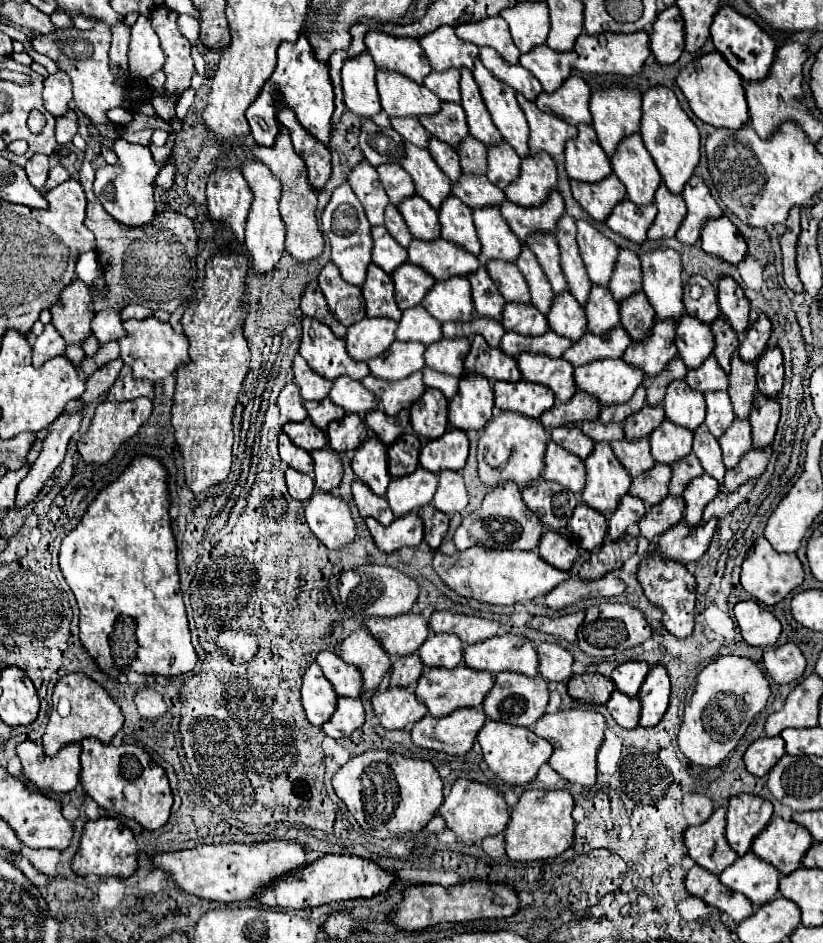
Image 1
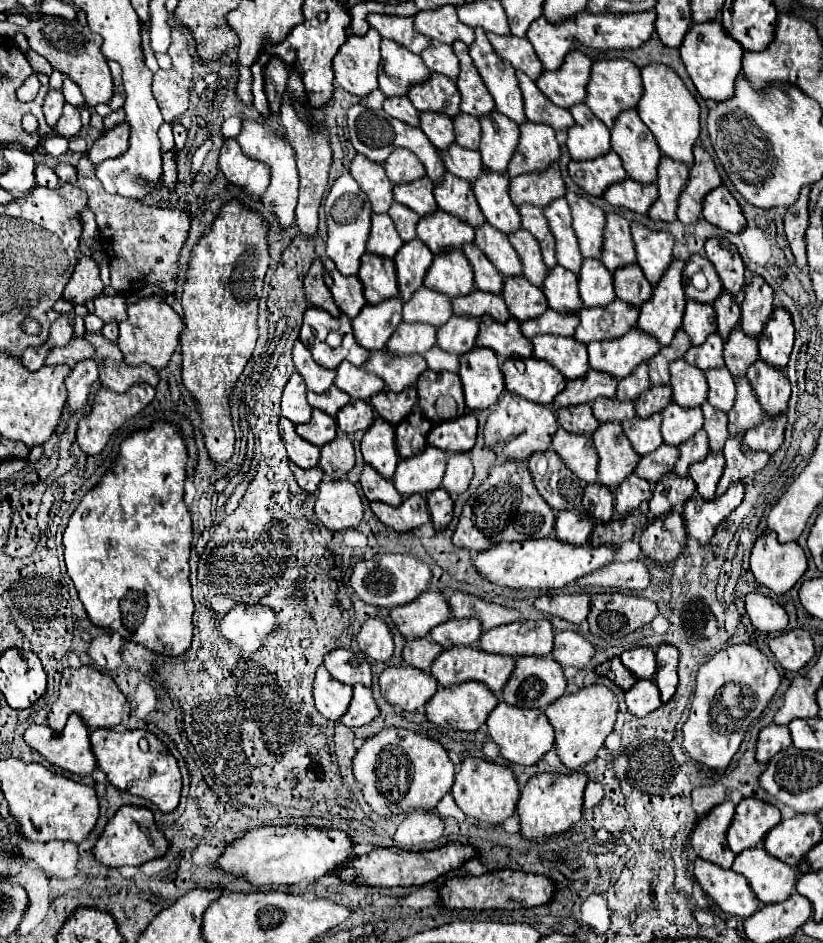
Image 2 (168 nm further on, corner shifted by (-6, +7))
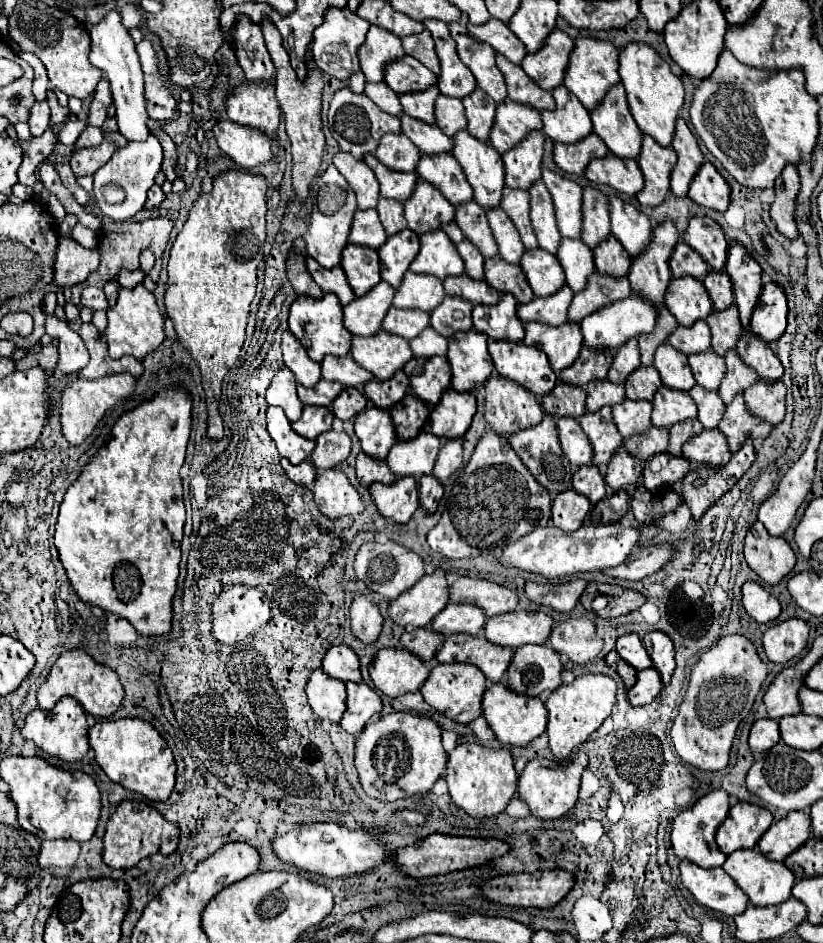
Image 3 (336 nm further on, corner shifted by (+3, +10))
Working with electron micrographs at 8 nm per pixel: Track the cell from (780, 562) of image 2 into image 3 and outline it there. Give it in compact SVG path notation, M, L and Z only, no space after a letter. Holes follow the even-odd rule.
M760 521L746 535L744 557L750 569L768 585L778 585L796 565L796 555L784 537L772 537Z

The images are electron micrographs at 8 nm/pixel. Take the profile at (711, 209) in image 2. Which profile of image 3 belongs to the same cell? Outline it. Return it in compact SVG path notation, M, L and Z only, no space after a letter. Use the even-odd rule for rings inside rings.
M706 161L702 165L702 171L698 171L694 181L690 183L688 197L694 203L704 205L712 211L726 213L726 209L730 205L730 187L724 181L724 177L716 171L716 167Z

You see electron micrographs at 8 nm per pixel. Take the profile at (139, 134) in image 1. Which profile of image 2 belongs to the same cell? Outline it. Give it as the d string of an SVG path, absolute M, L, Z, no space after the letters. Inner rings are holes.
M123 122L101 134L99 140L95 140L93 148L87 152L87 160L91 160L91 164L97 166L107 158L117 158L123 152L127 152L127 144L129 144L129 132L127 124Z

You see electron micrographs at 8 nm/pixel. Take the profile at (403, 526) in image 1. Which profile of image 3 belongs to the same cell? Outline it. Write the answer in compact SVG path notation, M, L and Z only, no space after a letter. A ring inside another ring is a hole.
M396 481L394 485L370 485L370 497L382 517L394 523L408 523L418 509L418 487L416 481Z

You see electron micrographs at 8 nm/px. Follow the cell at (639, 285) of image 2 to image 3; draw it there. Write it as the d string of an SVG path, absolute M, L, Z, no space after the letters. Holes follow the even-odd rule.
M608 237L608 241L600 243L594 249L594 263L596 271L602 275L626 277L632 265L632 257L626 253L626 249L622 249L622 245L614 237Z

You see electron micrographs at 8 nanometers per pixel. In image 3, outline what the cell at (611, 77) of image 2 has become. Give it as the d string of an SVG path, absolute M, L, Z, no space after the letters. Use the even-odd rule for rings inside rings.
M576 39L574 53L570 55L570 65L564 75L564 85L570 93L578 97L578 101L588 109L596 109L606 93L620 83L618 75L618 49L606 41L598 39Z

